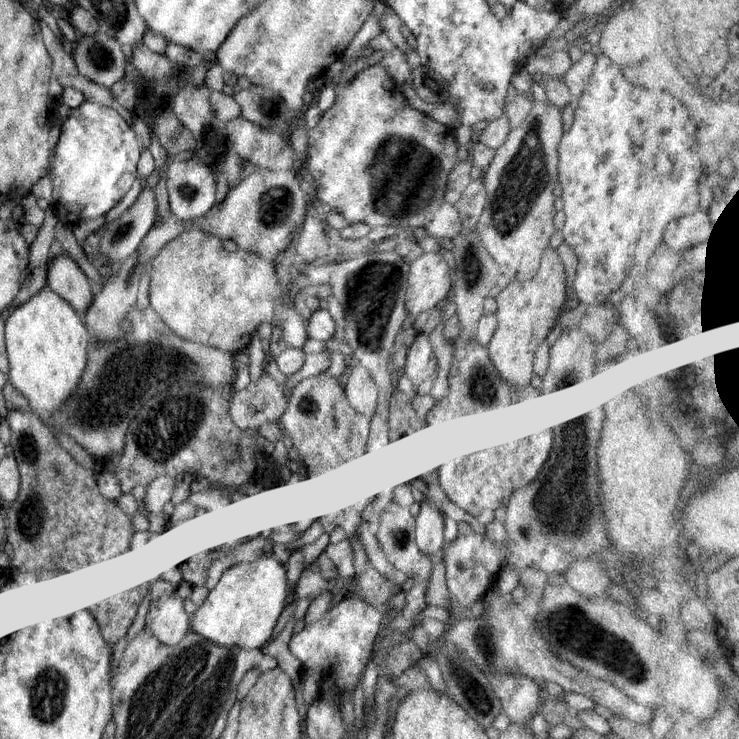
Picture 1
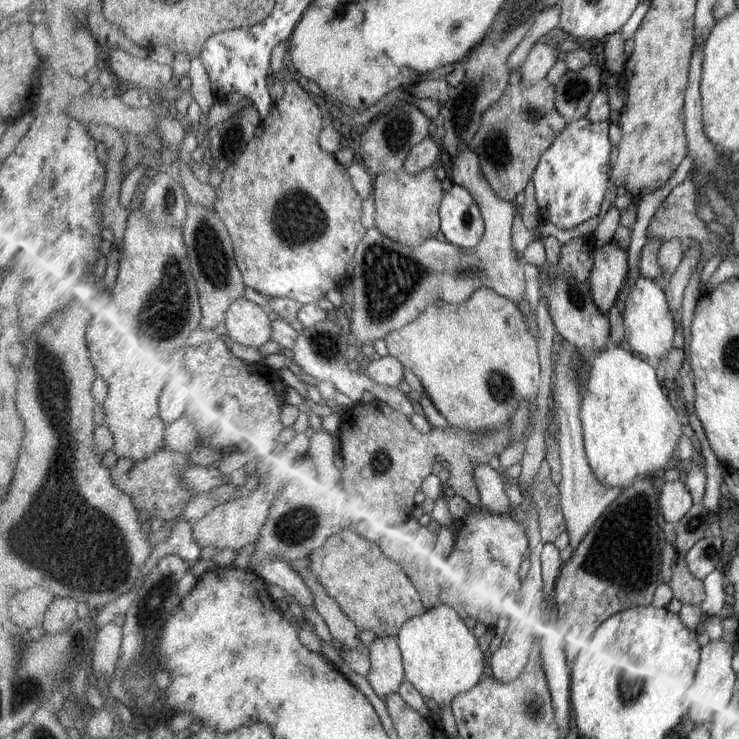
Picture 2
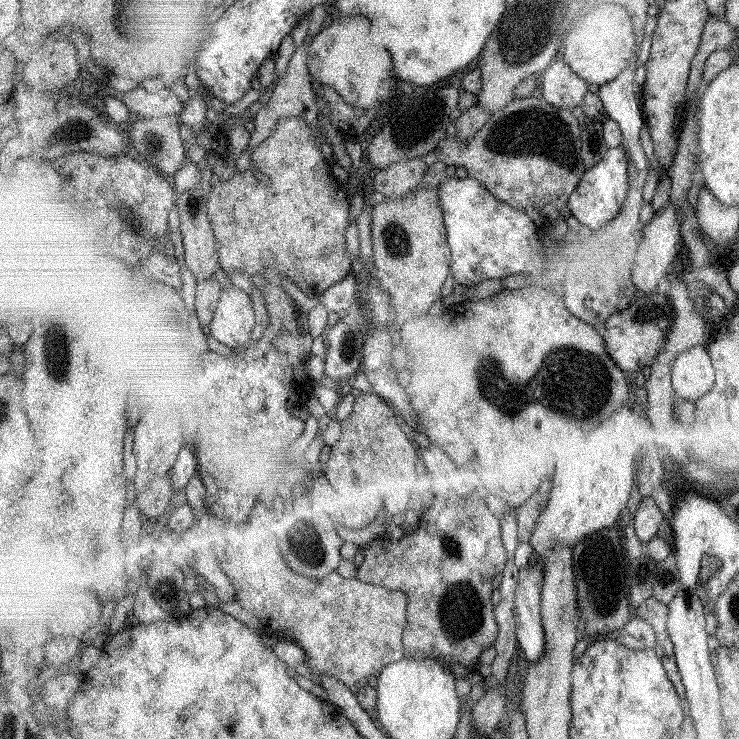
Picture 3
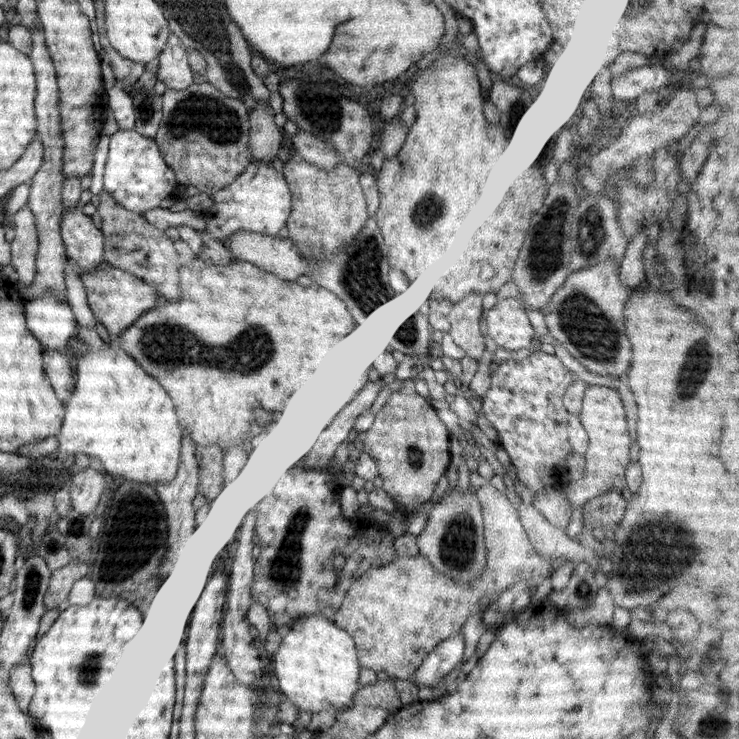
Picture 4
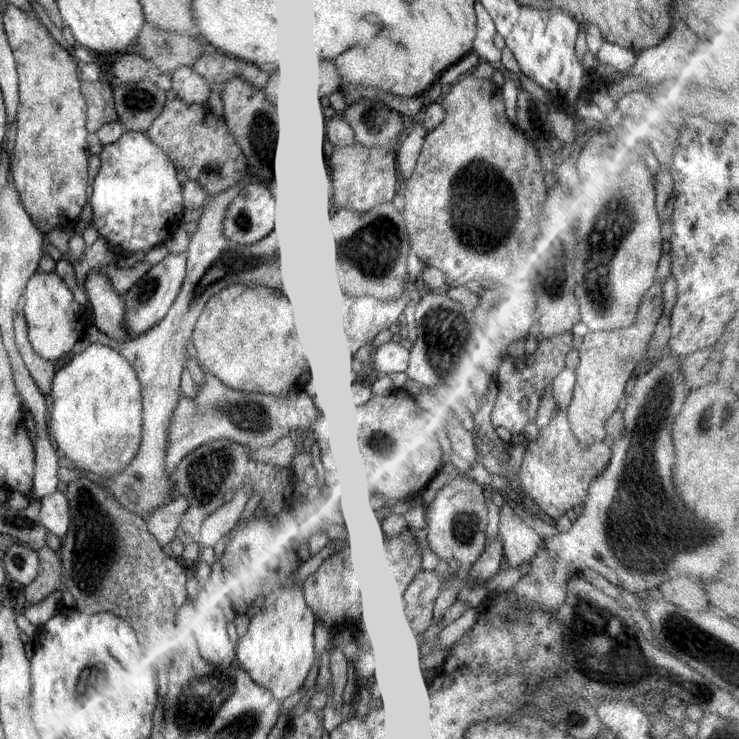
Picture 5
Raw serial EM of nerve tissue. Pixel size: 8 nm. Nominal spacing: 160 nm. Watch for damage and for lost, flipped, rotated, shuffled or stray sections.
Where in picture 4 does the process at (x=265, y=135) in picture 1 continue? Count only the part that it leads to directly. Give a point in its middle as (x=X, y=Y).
(x=328, y=208)

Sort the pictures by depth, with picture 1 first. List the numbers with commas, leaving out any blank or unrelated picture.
1, 5, 2, 4, 3

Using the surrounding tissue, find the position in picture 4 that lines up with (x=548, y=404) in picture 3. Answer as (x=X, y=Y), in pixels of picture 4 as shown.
(x=200, y=367)

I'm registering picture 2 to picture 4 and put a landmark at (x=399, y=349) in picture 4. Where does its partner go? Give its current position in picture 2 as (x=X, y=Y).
(x=375, y=349)

